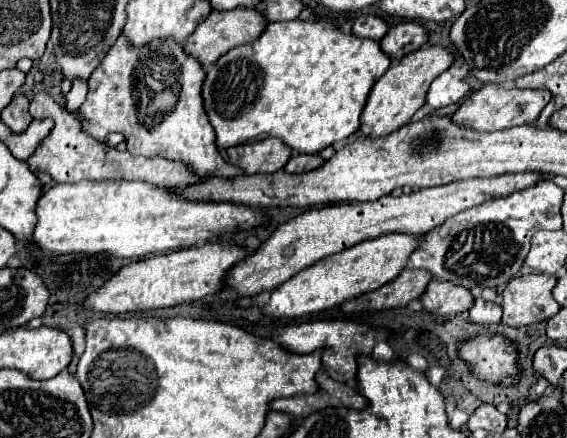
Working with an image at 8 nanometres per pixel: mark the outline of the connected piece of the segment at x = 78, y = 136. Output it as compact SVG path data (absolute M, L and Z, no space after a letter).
M34 96L30 102L30 116L34 120L40 120L40 118L54 120L52 132L38 144L34 154L28 158L28 166L34 174L46 172L52 176L54 182L76 184L82 180L96 180L96 182L100 180L132 180L132 182L140 180L140 182L156 184L156 186L188 186L188 184L200 182L200 178L192 176L192 172L180 162L172 162L164 158L132 156L128 152L118 152L116 148L104 142L98 142L96 138L86 134L82 130L82 124L72 114L68 114L64 108L60 108L56 100L50 96Z

